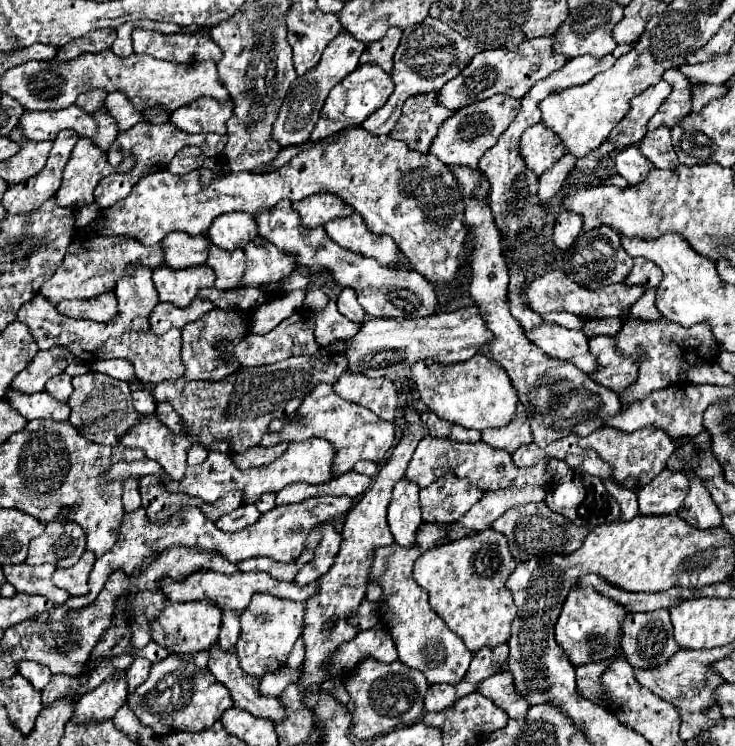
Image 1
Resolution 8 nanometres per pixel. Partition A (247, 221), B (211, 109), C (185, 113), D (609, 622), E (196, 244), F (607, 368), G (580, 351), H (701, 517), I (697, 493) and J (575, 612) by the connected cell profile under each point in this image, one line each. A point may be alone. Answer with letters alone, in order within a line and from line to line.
A
B C
D J
E
F
G
H I

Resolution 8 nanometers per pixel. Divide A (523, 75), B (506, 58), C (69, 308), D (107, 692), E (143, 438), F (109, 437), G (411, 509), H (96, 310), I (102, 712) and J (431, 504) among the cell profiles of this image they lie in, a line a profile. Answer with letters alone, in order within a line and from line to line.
A B
C H
D I
E
F
G
J

